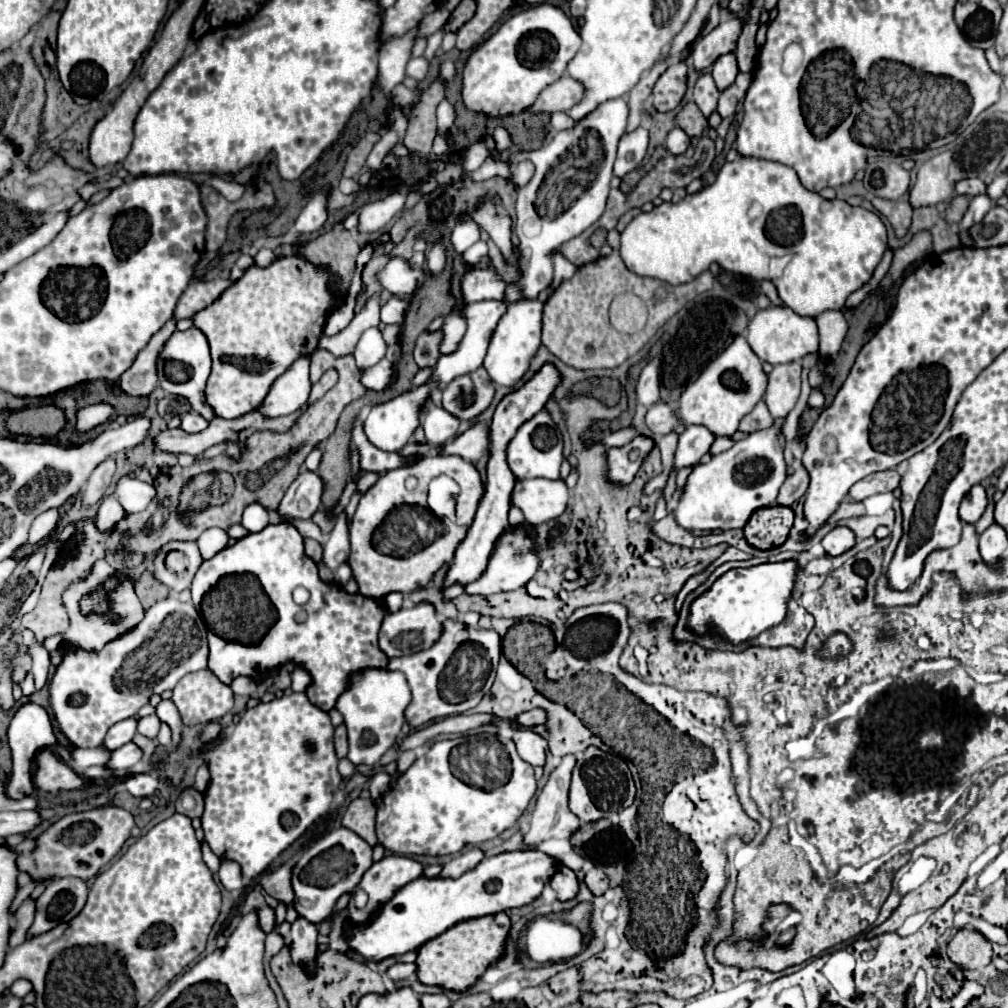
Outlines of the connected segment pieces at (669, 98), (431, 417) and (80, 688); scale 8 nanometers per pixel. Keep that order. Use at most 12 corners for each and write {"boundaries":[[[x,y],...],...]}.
{"boundaries":[[[670,66],[654,86],[654,108],[674,110],[684,92],[688,66]],[[432,404],[422,420],[430,444],[458,430],[458,418]],[[174,596],[100,652],[66,650],[52,712],[76,748],[208,666]]]}

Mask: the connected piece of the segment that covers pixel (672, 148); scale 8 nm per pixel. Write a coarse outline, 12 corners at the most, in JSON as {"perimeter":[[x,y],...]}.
{"perimeter":[[672,128],[666,136],[666,150],[684,154],[690,140],[682,128]]}

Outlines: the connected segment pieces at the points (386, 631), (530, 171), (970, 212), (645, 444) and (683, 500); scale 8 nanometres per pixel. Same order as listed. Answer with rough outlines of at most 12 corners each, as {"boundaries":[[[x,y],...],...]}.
{"boundaries":[[[422,602],[388,614],[378,642],[388,658],[430,648],[442,624]],[[522,160],[512,168],[516,186],[526,186],[534,176],[534,164]],[[978,194],[970,200],[960,222],[960,240],[966,238],[968,228],[980,222],[990,208],[992,200],[988,194]],[[654,442],[606,450],[606,480],[630,484]],[[780,424],[692,466],[686,530],[744,528],[786,480]]]}

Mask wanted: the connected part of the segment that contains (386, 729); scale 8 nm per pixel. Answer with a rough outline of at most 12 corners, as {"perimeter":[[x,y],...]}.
{"perimeter":[[362,670],[336,708],[348,760],[374,766],[410,704],[402,672]]}

